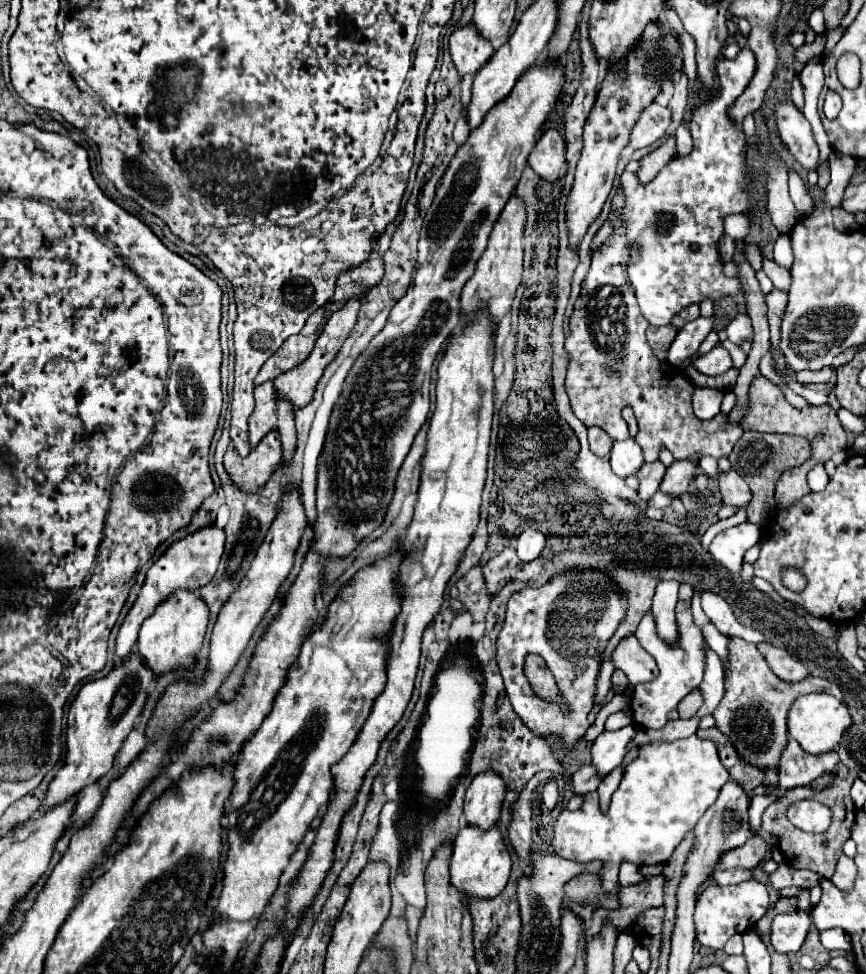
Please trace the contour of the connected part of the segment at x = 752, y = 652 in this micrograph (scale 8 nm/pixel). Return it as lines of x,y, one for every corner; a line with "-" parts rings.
731,637
727,643
727,651
729,669
725,669
725,695
713,711
715,727
729,737
743,763
763,771
765,779
761,785
765,785
765,795
771,795
777,789
781,752
787,744
787,714
791,703
799,695
817,691
831,693
843,702
843,693
841,688
840,691
833,689
833,685
821,677
807,677
801,683
785,683
783,679
777,679
759,649
743,639

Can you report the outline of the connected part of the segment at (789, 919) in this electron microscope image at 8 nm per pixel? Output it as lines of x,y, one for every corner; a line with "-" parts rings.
789,911
781,913
773,919
771,943
779,953
797,953
807,937
811,919
805,911

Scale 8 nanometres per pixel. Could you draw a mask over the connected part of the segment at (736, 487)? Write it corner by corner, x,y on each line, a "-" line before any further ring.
733,469
719,473
719,491
725,505
745,505
751,499
751,491
747,483

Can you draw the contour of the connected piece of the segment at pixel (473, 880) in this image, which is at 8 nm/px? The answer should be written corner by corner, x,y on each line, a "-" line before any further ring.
465,825
455,843
453,843
453,855
451,855
451,883
457,891
461,891
467,899
493,899
497,897
509,879
511,871
511,857
507,853
507,847
503,843
503,837
493,825
489,831
481,831
473,825

